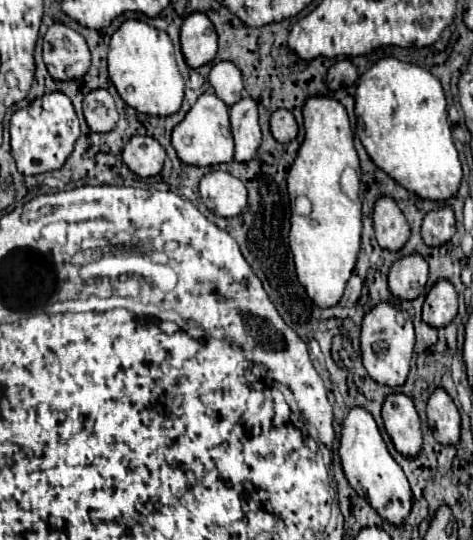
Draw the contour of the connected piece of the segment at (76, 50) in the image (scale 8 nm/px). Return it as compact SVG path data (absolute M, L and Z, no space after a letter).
M55 23L43 37L43 61L55 81L71 81L87 73L91 55L85 39L77 31Z

